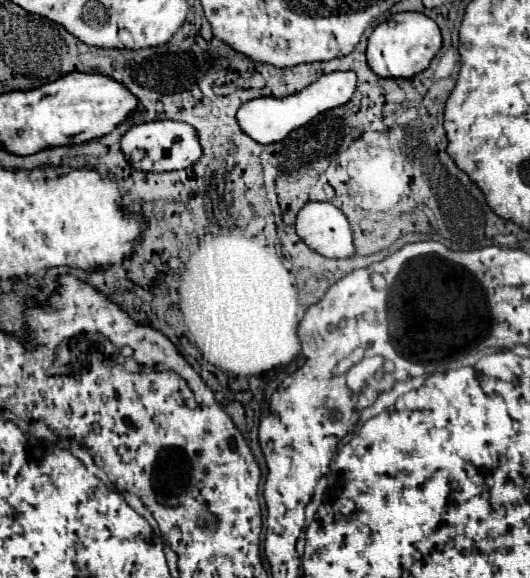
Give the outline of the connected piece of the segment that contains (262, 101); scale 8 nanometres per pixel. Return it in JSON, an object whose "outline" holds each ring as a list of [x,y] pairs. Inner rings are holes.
{"outline":[[[335,71],[335,73],[321,75],[313,85],[305,87],[299,93],[293,93],[293,95],[287,95],[281,99],[273,99],[273,97],[251,99],[239,107],[237,123],[239,123],[241,131],[245,135],[249,135],[253,141],[257,141],[261,145],[277,143],[277,141],[285,139],[293,129],[299,129],[305,123],[309,123],[309,119],[315,119],[317,115],[321,115],[321,111],[329,111],[333,107],[345,105],[353,97],[355,81],[357,81],[357,77],[353,71]]]}

